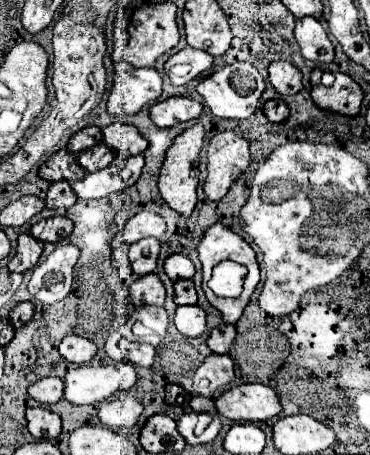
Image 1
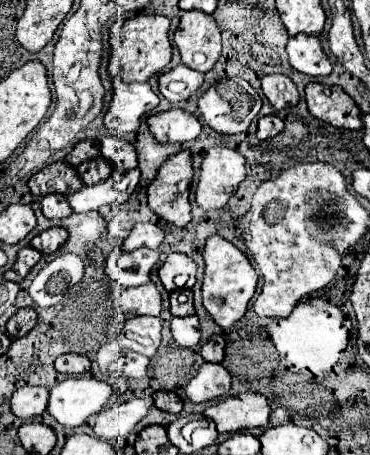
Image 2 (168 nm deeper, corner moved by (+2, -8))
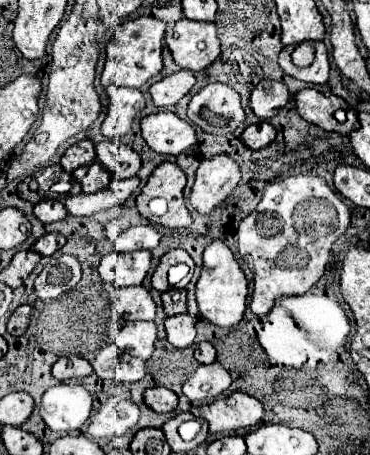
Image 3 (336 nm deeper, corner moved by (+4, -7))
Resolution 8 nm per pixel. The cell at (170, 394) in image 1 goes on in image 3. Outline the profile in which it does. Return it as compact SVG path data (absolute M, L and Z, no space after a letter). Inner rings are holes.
M165 387L147 389L143 393L143 397L145 397L145 405L149 409L153 409L155 413L167 413L167 411L173 411L177 407L177 395Z

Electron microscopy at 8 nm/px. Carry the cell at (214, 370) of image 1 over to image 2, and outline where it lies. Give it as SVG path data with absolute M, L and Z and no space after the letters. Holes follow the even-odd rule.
M205 362L197 376L187 384L185 392L193 404L201 404L213 398L221 398L231 388L231 374L223 368L223 364Z

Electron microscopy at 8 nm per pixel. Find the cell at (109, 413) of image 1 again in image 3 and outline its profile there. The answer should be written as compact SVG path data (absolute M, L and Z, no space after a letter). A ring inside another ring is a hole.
M109 397L91 417L87 435L93 439L123 435L139 421L139 407L127 399Z

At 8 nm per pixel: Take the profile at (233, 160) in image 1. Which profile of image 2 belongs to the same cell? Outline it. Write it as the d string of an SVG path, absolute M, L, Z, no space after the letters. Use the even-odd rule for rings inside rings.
M211 148L201 164L195 200L203 210L219 210L245 180L245 158L231 148Z

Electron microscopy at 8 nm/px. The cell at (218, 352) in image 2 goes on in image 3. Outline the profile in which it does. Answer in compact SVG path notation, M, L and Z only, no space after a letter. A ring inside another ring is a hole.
M199 343L195 347L195 359L199 363L215 363L215 347L211 343Z

